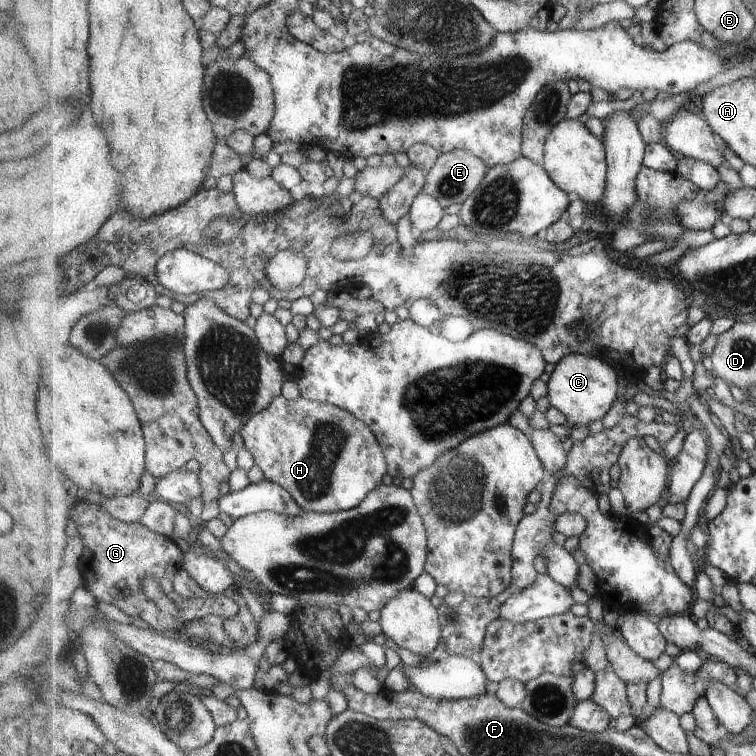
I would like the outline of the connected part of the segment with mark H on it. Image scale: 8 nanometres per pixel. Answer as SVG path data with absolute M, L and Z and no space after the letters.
M277 396L264 411L253 416L239 434L243 437L246 450L254 458L255 476L289 490L304 511L336 513L355 508L388 474L388 460L379 439L363 420L338 406L312 401L303 396L297 400Z

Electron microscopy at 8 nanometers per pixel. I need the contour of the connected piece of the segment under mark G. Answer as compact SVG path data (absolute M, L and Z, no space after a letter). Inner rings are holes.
M81 499L71 510L74 533L83 542L82 552L72 560L71 574L79 581L84 599L113 604L128 616L141 618L158 631L180 635L179 630L188 621L217 615L224 619L238 616L239 604L223 594L207 598L183 598L174 587L177 570L182 569L184 553L170 537L155 532L141 523L126 523L113 518L102 505ZM153 574L163 592L181 608L177 616L165 614L145 592L143 580Z

